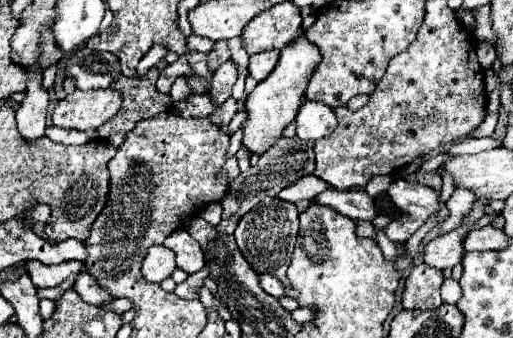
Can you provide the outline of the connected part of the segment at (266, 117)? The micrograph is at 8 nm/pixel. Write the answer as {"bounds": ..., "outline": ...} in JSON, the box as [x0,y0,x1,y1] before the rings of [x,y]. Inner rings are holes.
{"bounds":[240,35,320,155],"outline":[[[304,35],[298,39],[298,43],[290,43],[290,47],[284,47],[280,53],[278,67],[272,71],[272,75],[264,81],[260,81],[252,93],[246,97],[246,119],[240,125],[244,137],[242,145],[248,149],[250,155],[262,155],[268,151],[278,139],[282,137],[282,131],[296,119],[296,113],[300,105],[304,103],[304,91],[308,87],[308,81],[314,73],[314,69],[320,65],[320,51],[316,45],[312,45]]]}

